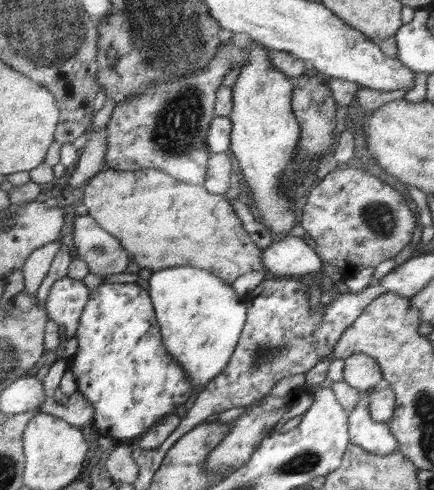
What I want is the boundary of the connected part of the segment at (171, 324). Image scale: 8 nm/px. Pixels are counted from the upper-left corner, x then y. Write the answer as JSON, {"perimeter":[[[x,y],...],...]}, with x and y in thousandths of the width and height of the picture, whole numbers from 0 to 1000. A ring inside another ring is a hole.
{"perimeter":[[[408,543],[380,547],[348,559],[343,598],[350,598],[353,622],[359,624],[359,653],[369,661],[376,698],[394,727],[433,763],[442,788],[472,786],[495,767],[516,757],[565,663],[565,622],[541,602],[541,592],[528,586],[512,567],[482,551]]]}

